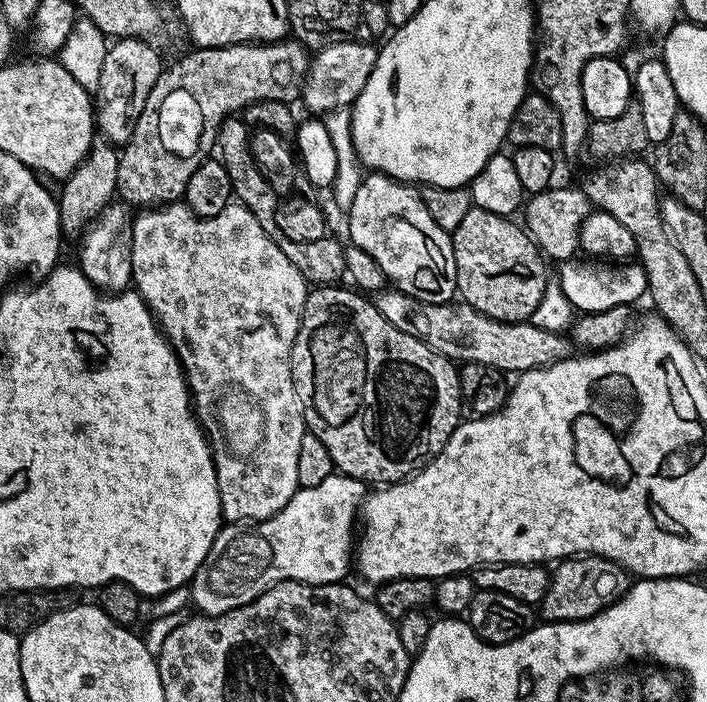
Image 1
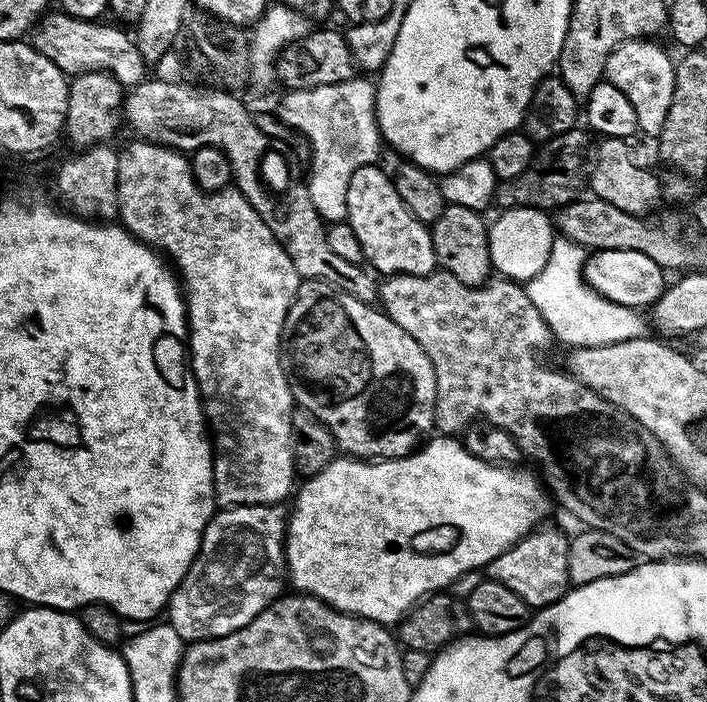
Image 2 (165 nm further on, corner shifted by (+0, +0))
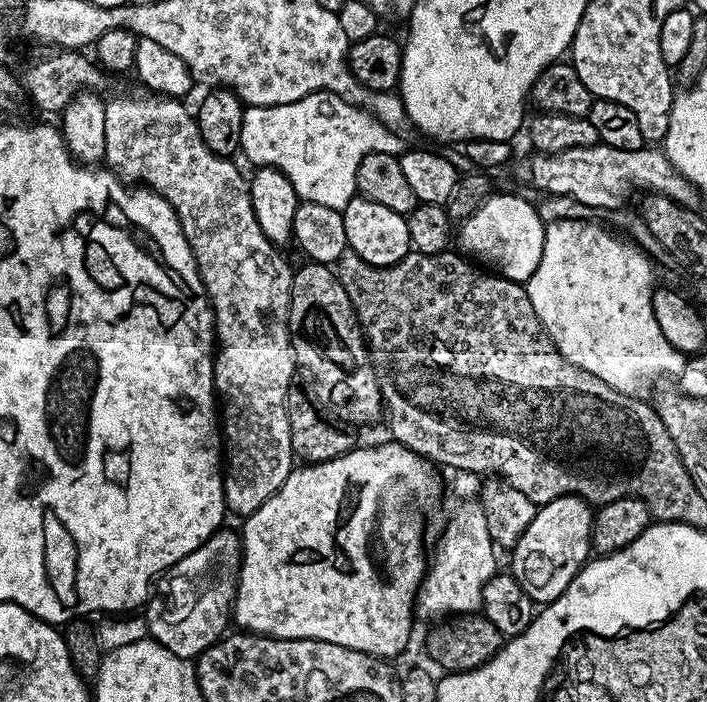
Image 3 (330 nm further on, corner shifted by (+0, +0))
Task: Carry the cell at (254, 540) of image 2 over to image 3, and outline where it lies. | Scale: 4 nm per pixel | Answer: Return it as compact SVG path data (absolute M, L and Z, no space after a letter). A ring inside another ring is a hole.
M224 531L213 532L210 539L198 546L198 550L186 554L186 558L182 558L173 568L169 568L166 574L161 575L146 604L148 636L166 646L166 650L178 654L183 660L192 660L205 652L211 644L215 644L225 635L224 627L230 624L232 604L236 600L236 581L240 574L242 540L237 533L235 536L232 532Z

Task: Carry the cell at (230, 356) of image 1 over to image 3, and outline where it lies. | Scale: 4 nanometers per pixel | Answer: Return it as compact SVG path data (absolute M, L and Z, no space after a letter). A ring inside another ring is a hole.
M143 94L144 96L108 96L104 109L106 110L106 150L104 160L107 167L115 172L121 180L132 186L143 186L152 189L176 212L180 219L182 234L190 246L190 250L196 259L196 265L200 271L200 277L204 288L208 291L208 300L212 303L212 314L216 321L216 344L214 359L212 361L212 383L218 397L218 420L222 425L222 475L224 478L224 507L229 513L232 512L239 518L246 518L262 506L262 502L269 500L275 492L286 482L286 478L294 467L294 457L290 446L290 422L288 421L288 389L293 387L292 375L298 372L296 358L292 354L292 339L288 337L288 303L292 297L292 273L286 261L280 257L281 249L268 240L262 232L262 227L255 217L254 208L251 205L251 194L249 192L249 181L238 169L232 165L231 159L215 156L202 142L202 134L196 125L196 117L191 111L183 108L179 99L159 94Z

